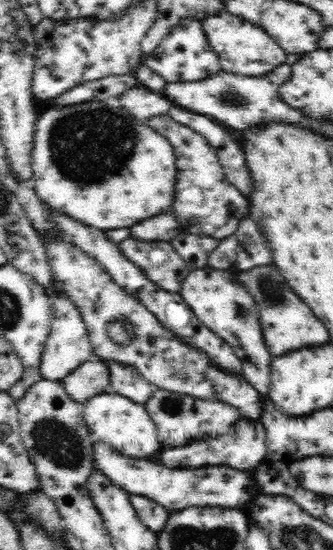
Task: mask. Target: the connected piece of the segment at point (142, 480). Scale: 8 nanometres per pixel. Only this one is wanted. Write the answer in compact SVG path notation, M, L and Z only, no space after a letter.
M93 441L93 469L103 474L113 484L117 484L130 495L137 494L156 501L157 504L171 509L209 508L209 507L245 507L259 493L251 475L237 471L225 465L202 468L170 468L159 459L132 458L121 455L116 449L102 441Z

